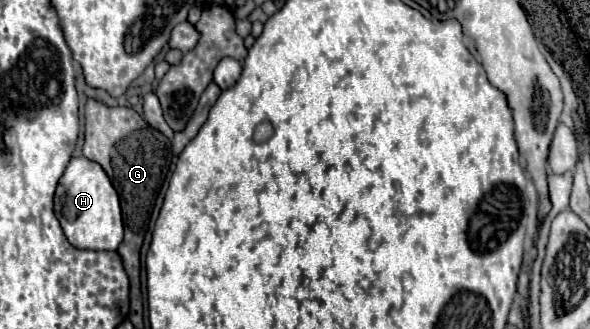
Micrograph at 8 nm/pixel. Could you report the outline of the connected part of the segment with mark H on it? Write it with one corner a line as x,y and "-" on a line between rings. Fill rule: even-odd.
71,158
55,192
55,216
75,248
117,250
123,240
123,218
119,196
105,170
87,158

